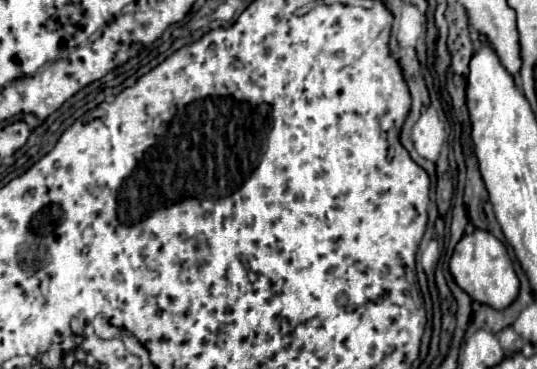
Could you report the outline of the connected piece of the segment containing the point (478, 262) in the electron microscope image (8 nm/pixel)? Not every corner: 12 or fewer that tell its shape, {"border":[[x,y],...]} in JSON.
{"border":[[465,234],[449,260],[461,290],[495,310],[517,298],[507,248]]}

